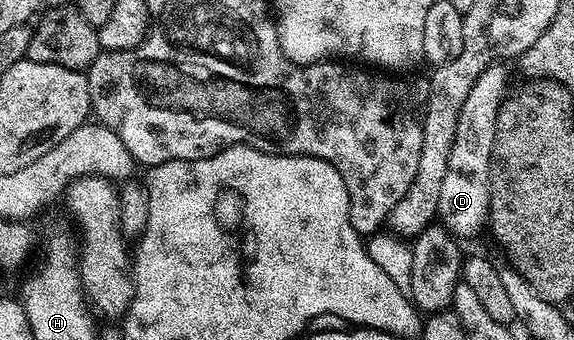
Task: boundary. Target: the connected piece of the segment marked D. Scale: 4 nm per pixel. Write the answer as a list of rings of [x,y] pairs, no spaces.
[[[495,61],[476,77],[476,85],[468,89],[464,109],[460,109],[460,121],[456,121],[456,137],[452,141],[438,206],[438,219],[455,237],[476,234],[490,218],[490,154],[496,141],[496,117],[508,94],[506,67],[505,62]]]

